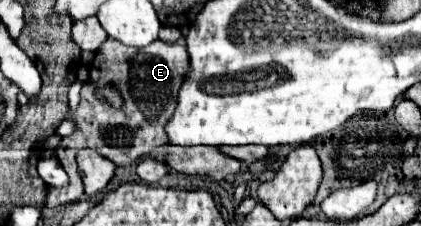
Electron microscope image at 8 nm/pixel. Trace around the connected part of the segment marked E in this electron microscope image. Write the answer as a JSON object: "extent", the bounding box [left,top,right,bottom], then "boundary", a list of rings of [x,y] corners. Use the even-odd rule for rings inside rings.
{"extent":[45,37,189,209],"boundary":[[[109,37],[97,49],[89,65],[89,83],[83,85],[81,89],[81,101],[75,111],[67,111],[65,115],[75,123],[75,131],[63,137],[55,149],[55,157],[69,175],[69,185],[61,189],[55,187],[47,189],[45,195],[47,209],[67,205],[83,197],[83,183],[79,179],[77,163],[75,163],[75,153],[79,149],[83,147],[95,149],[115,165],[125,167],[151,153],[155,147],[167,145],[167,135],[163,135],[163,127],[175,111],[175,99],[183,75],[187,75],[187,63],[189,59],[183,41],[163,43],[161,39],[157,39],[143,49],[135,49]],[[107,85],[113,85],[121,93],[123,111],[113,109],[109,101],[103,99],[99,91],[95,91],[95,87],[107,87]]]}

